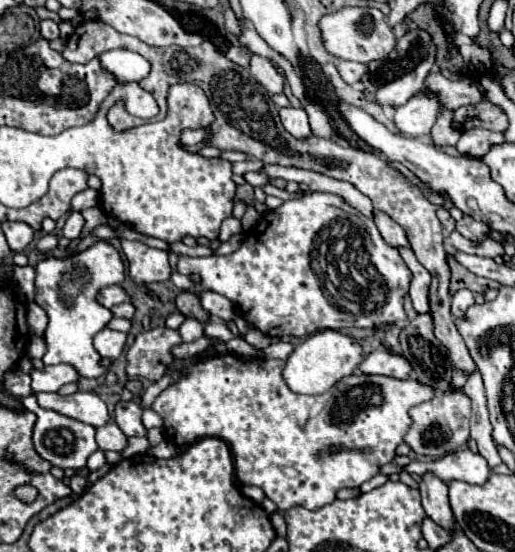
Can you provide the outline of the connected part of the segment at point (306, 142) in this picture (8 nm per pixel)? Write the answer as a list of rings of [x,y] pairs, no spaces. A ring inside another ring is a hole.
[[[100,19],[84,21],[76,27],[74,35],[66,41],[66,47],[62,51],[64,59],[72,63],[88,63],[92,57],[108,51],[108,49],[130,49],[146,57],[152,65],[146,79],[140,81],[142,89],[148,89],[152,97],[156,99],[160,113],[152,119],[164,119],[166,111],[166,89],[172,83],[200,83],[204,93],[210,97],[212,111],[216,115],[216,121],[212,123],[214,135],[210,137],[210,145],[216,145],[220,149],[234,149],[242,151],[250,157],[262,159],[264,163],[280,163],[280,165],[294,165],[294,167],[308,167],[312,171],[320,171],[328,177],[342,179],[352,183],[358,191],[362,191],[366,197],[370,197],[374,209],[380,209],[388,213],[398,225],[404,227],[406,237],[410,241],[410,247],[416,253],[416,259],[420,265],[424,265],[432,275],[430,285],[430,315],[434,319],[434,335],[436,339],[450,351],[450,363],[454,371],[462,371],[466,375],[476,371],[476,365],[472,363],[472,357],[468,355],[468,349],[464,347],[464,341],[460,339],[460,333],[456,331],[456,325],[452,323],[450,313],[450,267],[446,263],[446,251],[442,243],[440,233],[440,221],[436,217],[436,205],[432,205],[424,193],[418,187],[412,187],[402,175],[396,175],[394,169],[386,165],[386,161],[376,153],[366,153],[352,147],[342,147],[336,141],[330,139],[318,139],[318,137],[306,137],[306,139],[294,139],[288,131],[284,131],[278,109],[270,97],[268,91],[250,75],[248,69],[240,67],[238,63],[230,61],[224,53],[220,53],[210,41],[202,43],[200,47],[148,47],[146,43],[140,43],[140,39],[132,39],[130,35],[120,35],[116,29],[108,27]]]

